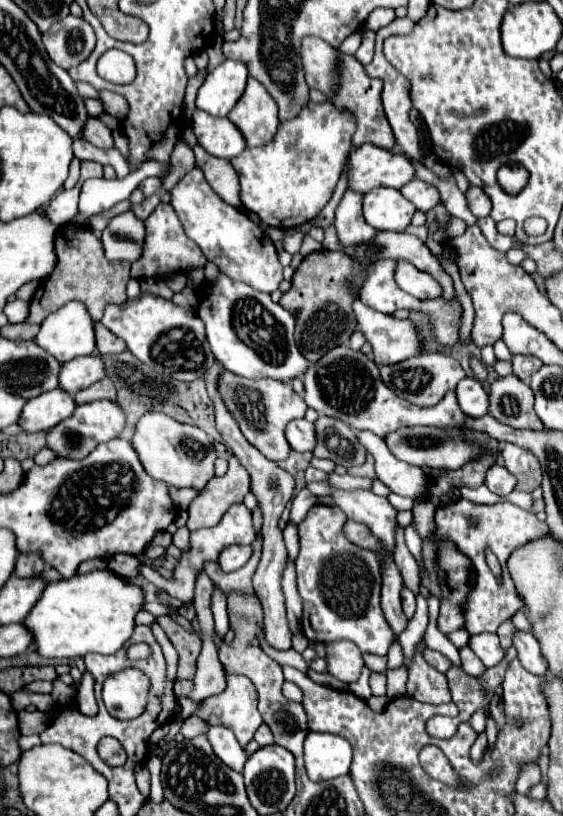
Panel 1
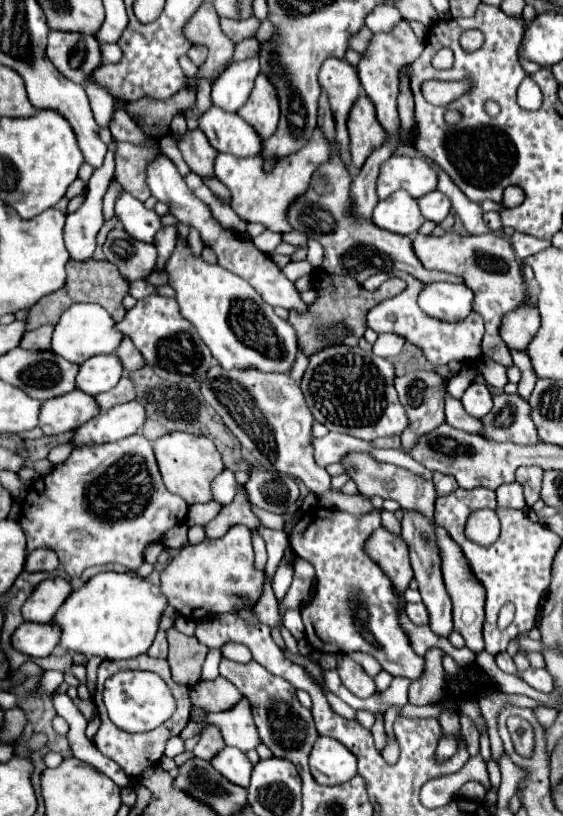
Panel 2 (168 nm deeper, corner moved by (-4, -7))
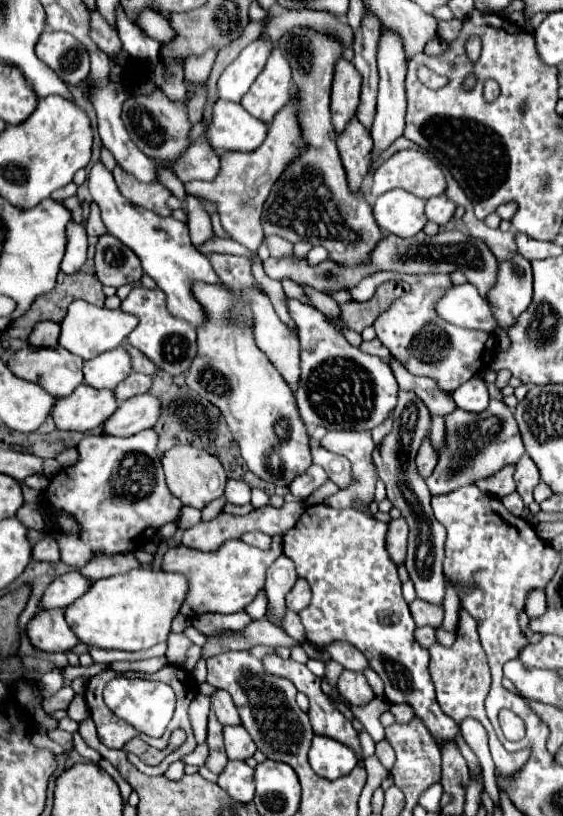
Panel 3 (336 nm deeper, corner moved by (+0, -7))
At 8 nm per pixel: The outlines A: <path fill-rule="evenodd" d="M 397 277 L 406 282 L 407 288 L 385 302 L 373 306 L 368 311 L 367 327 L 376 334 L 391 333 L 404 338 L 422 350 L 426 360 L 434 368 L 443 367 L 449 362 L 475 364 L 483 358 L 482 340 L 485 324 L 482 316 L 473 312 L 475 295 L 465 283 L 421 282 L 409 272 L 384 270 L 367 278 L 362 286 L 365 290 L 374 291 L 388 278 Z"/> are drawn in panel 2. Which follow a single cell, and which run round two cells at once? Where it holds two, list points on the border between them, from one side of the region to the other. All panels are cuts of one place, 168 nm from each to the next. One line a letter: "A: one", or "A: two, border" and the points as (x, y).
A: two, border (427, 285), (419, 292), (416, 301), (429, 316), (445, 321), (456, 321), (472, 312)

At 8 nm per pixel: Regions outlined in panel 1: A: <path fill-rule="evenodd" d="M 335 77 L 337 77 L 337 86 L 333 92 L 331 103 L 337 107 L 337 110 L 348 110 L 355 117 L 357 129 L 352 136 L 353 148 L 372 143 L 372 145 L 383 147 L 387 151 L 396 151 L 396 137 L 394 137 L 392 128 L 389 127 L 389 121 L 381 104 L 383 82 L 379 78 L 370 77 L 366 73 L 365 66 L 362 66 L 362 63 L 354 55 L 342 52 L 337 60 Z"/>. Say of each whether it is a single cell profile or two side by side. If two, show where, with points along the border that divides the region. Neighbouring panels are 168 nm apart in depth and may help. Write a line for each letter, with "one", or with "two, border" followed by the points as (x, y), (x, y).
A: one

